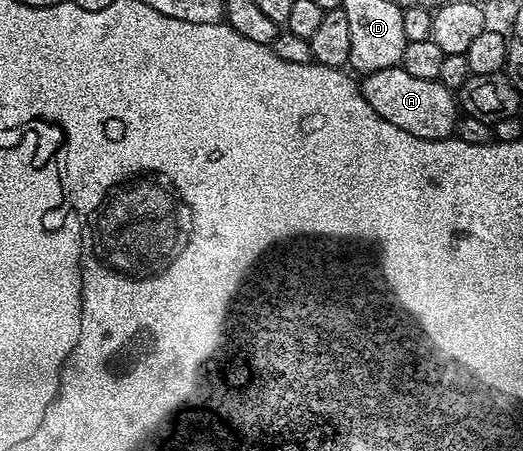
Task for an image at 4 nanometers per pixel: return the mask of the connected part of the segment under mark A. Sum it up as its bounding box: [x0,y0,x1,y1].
[361,67,461,141]

